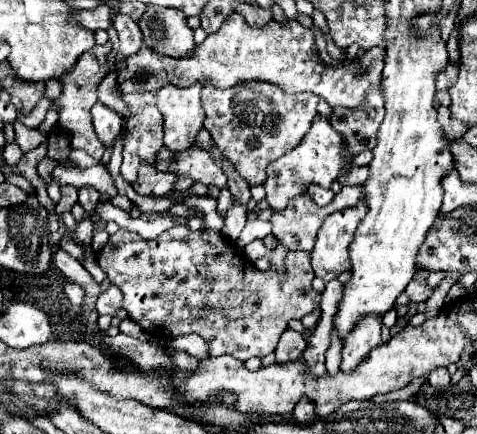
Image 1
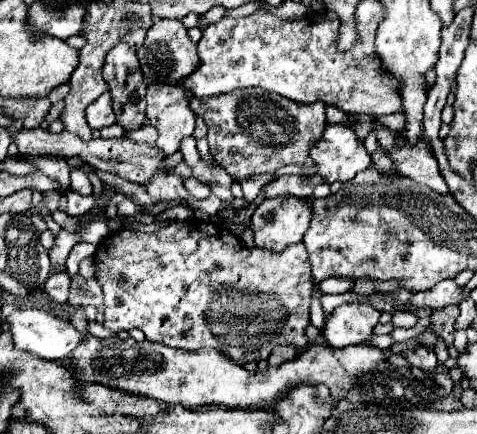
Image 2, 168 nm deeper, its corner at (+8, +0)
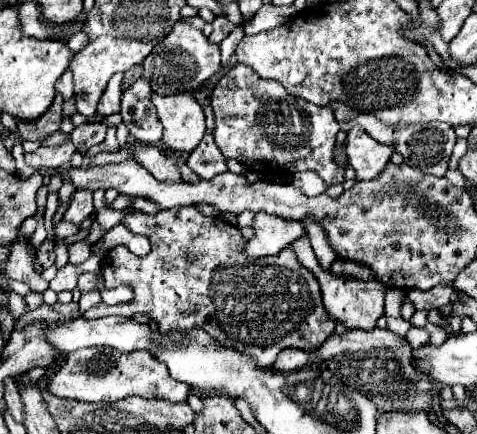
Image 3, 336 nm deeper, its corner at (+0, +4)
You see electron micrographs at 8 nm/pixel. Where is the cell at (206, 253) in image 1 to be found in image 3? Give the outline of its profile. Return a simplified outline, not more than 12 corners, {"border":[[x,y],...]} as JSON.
{"border":[[194,206],[122,222],[106,288],[162,334],[204,328],[272,366],[334,332],[290,246],[248,240]]}

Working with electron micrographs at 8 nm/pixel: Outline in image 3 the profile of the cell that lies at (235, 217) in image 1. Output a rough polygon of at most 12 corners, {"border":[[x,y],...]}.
{"border":[[204,134],[186,164],[210,180],[228,170],[214,136]]}

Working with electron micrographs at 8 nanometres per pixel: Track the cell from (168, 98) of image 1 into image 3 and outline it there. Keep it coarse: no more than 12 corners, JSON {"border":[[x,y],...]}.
{"border":[[152,94],[162,144],[192,152],[204,112],[192,94]]}

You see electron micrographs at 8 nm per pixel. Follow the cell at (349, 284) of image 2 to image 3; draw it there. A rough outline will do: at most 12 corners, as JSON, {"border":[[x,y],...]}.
{"border":[[336,260],[330,272],[336,276],[370,282],[374,276],[370,268]]}

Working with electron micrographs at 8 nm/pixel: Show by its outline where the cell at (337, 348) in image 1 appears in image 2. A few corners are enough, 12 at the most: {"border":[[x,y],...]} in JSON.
{"border":[[314,284],[310,322],[322,330],[326,314],[322,310],[320,298],[324,292]]}

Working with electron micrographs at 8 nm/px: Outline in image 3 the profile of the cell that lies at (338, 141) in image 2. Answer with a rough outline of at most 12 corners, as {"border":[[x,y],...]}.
{"border":[[358,126],[346,136],[356,180],[372,180],[388,164],[392,146]]}

